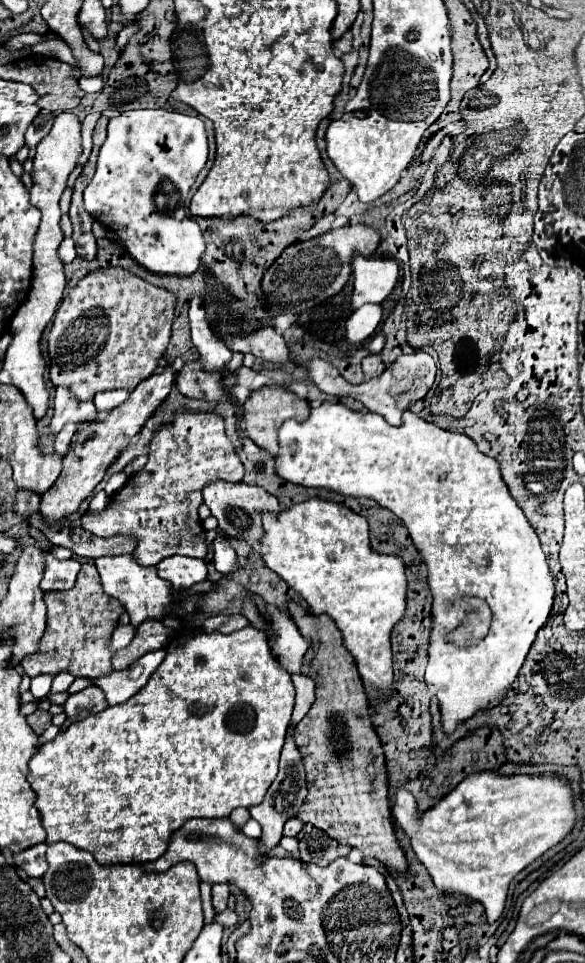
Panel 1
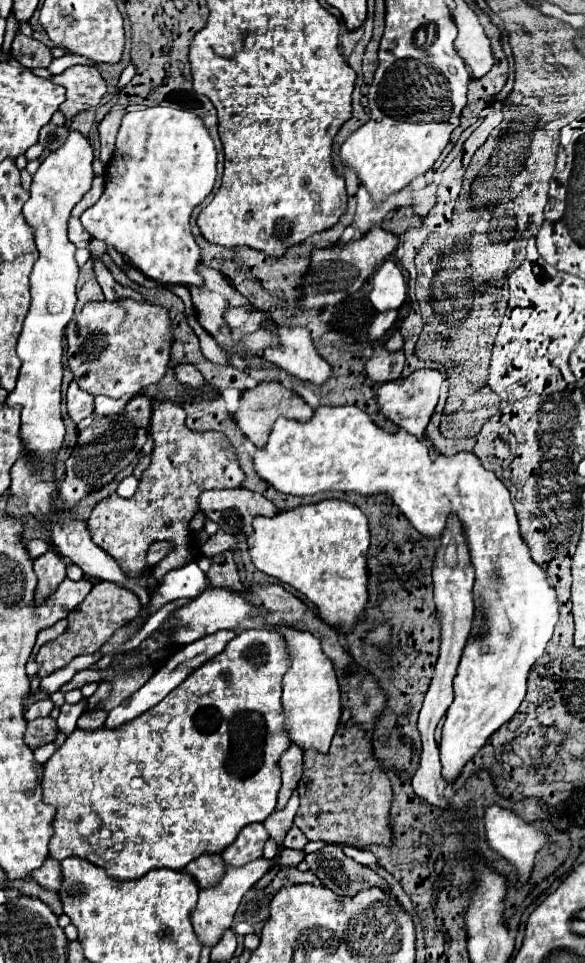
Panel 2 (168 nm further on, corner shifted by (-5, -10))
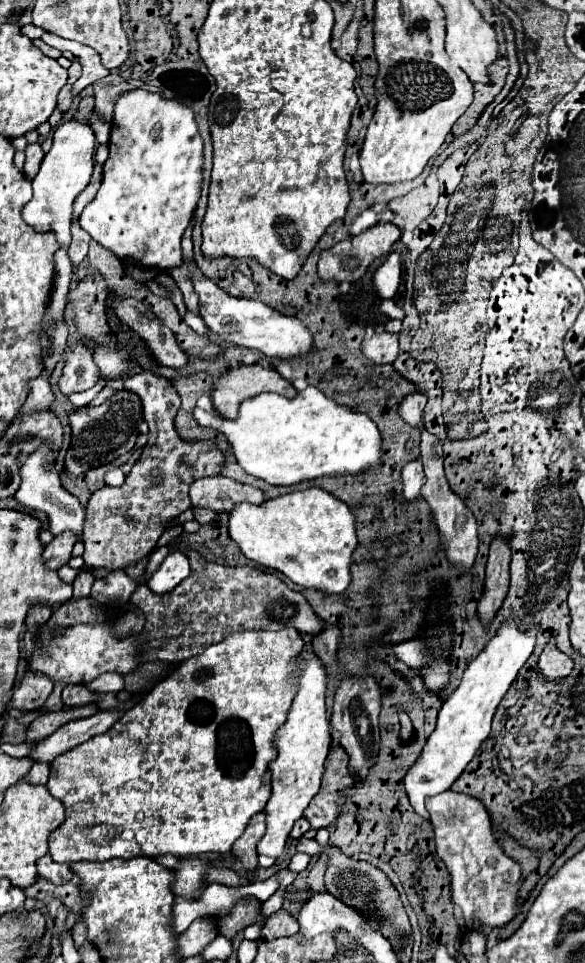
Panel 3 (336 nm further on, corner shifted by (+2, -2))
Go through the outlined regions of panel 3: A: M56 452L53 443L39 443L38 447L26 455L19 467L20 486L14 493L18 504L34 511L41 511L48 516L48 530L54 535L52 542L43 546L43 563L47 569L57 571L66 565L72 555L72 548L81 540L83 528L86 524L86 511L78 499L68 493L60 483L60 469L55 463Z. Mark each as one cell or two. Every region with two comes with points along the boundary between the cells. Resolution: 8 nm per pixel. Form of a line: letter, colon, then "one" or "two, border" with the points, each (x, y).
A: two, border (54, 537), (65, 530), (70, 530), (79, 539)

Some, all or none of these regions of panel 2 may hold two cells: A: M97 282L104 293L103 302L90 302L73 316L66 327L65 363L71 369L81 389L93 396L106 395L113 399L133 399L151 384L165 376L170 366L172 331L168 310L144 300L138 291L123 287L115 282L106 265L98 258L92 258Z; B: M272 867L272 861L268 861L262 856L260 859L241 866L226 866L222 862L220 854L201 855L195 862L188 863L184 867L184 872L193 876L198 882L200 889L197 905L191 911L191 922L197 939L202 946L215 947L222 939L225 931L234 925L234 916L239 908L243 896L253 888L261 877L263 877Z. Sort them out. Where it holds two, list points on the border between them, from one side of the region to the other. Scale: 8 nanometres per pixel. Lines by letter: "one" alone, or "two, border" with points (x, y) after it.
A: two, border (105, 300), (113, 301), (123, 298), (143, 300)
B: two, border (226, 866), (216, 883), (200, 888)

